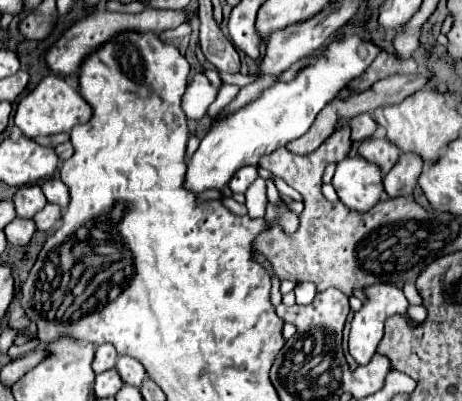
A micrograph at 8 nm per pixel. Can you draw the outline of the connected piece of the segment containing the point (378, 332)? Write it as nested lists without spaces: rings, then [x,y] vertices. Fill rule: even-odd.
[[[379,283],[379,285],[369,285],[367,289],[363,289],[367,301],[363,303],[361,311],[355,313],[353,321],[351,321],[351,333],[349,333],[349,353],[353,355],[353,359],[359,363],[359,365],[367,365],[383,337],[383,321],[395,313],[402,313],[407,317],[409,325],[419,325],[417,321],[413,321],[409,315],[407,315],[407,309],[409,309],[409,301],[405,299],[403,291],[397,287],[397,285],[387,285],[387,283]]]

